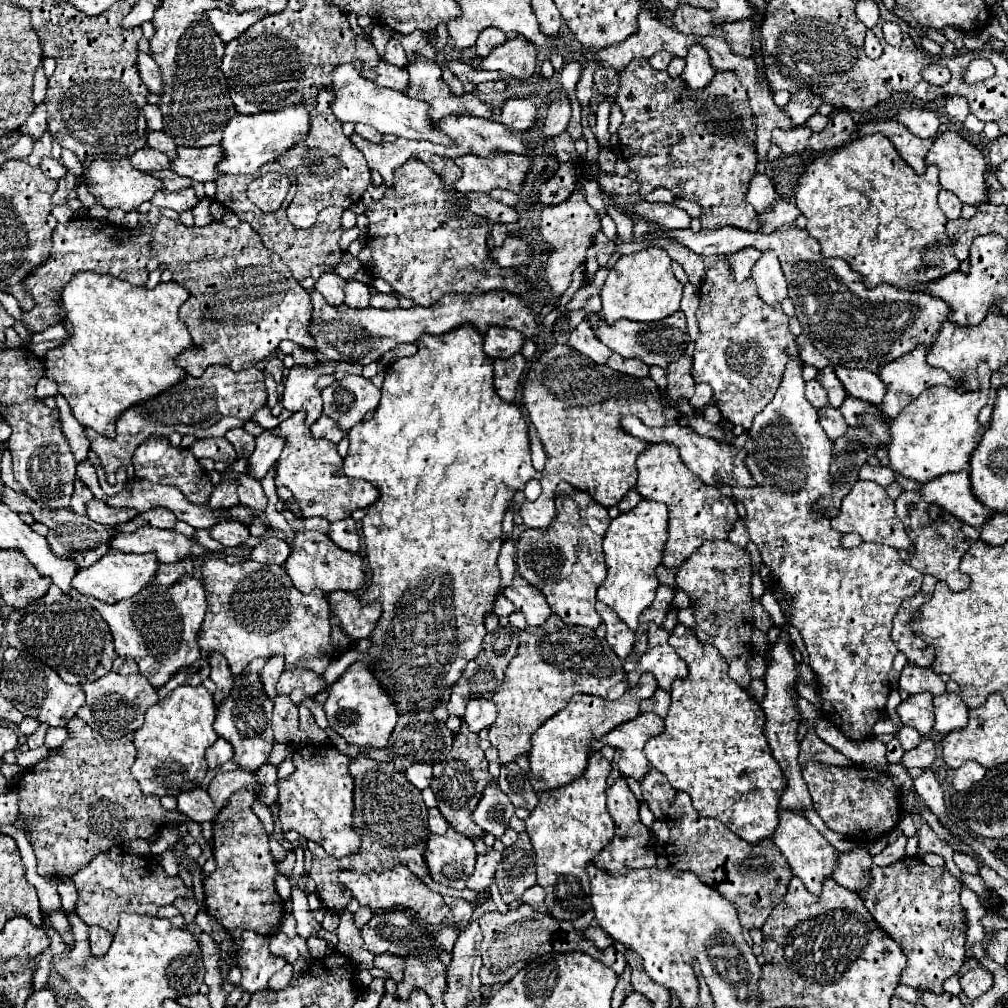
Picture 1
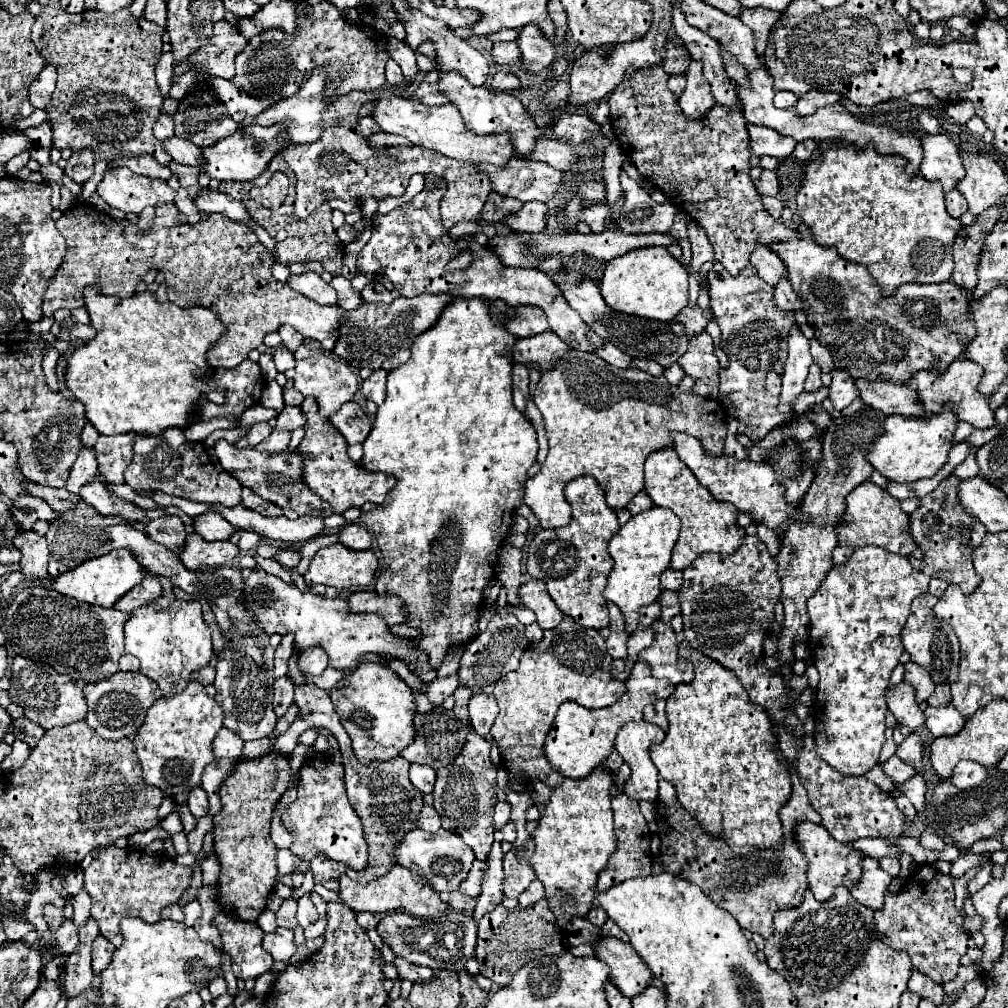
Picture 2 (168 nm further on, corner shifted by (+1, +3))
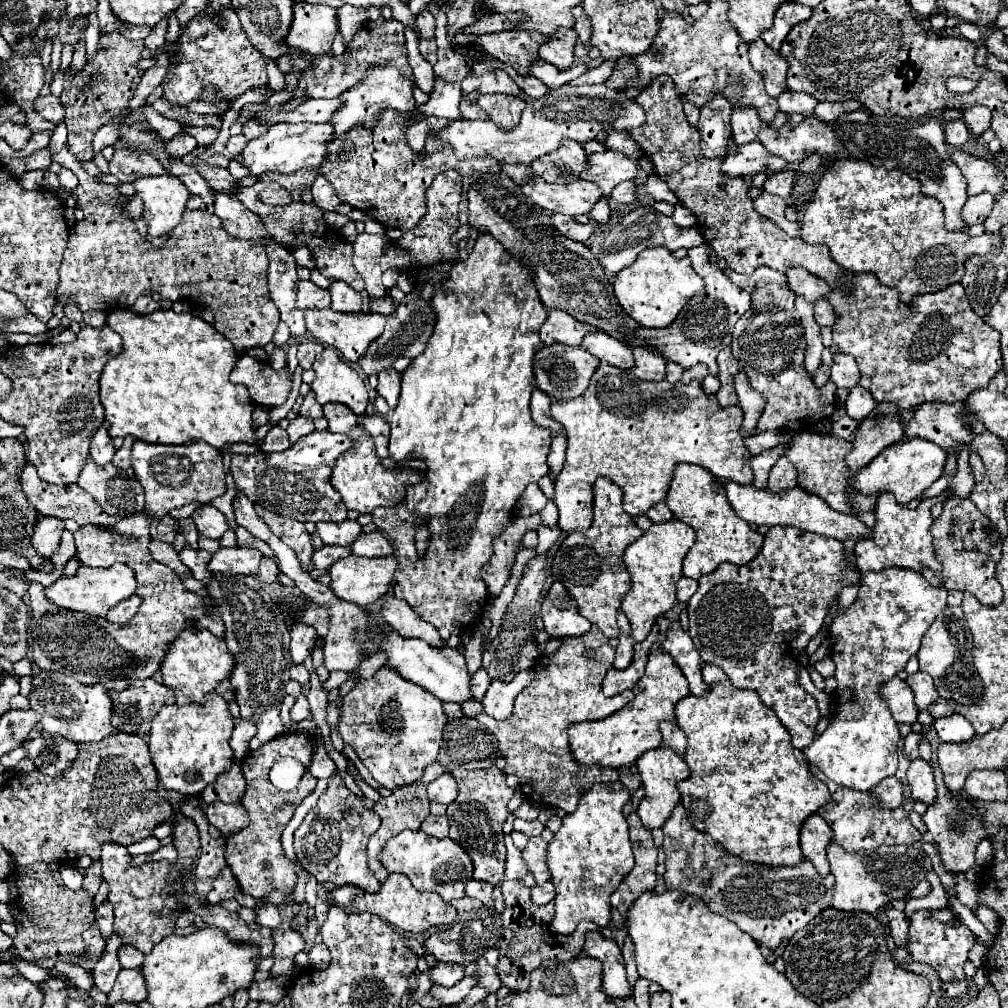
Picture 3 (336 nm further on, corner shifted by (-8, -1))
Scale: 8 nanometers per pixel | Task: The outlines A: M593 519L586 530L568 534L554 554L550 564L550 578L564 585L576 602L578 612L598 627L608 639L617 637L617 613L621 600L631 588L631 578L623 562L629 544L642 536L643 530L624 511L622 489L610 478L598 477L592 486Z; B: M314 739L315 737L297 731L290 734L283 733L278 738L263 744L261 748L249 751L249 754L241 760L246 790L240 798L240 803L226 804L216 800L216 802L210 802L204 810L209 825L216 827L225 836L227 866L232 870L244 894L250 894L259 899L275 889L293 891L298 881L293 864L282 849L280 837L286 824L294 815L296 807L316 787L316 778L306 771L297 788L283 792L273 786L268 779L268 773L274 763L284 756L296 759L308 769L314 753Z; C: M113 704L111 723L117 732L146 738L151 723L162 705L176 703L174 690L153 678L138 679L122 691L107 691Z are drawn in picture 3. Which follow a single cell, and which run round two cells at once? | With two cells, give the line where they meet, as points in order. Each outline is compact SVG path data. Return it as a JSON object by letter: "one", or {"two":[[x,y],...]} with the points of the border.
{"A":"one","B":{"two":[[241,802],[248,816],[248,822],[244,827],[231,832],[225,837]]},"C":"one"}

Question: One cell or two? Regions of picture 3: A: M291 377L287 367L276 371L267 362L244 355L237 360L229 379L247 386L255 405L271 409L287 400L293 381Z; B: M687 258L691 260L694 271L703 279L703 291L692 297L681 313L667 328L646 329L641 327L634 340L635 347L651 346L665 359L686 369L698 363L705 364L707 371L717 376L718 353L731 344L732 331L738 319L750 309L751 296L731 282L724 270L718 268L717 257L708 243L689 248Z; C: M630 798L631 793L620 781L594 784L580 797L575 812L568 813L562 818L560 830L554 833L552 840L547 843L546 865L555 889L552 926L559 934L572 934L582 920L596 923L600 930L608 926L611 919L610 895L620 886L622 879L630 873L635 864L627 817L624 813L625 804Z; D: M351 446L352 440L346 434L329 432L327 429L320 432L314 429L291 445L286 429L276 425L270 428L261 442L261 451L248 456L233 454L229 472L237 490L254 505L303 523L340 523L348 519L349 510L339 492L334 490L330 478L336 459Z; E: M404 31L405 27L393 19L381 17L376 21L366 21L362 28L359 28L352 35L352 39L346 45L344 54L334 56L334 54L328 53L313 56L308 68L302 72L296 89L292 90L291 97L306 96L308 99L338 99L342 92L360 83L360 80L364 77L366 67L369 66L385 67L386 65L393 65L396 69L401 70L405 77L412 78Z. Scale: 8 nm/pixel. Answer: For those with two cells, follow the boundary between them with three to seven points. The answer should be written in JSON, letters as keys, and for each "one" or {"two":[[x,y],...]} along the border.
{"A":"one","B":"one","C":"one","D":{"two":[[290,445],[273,452],[261,451]]},"E":"one"}

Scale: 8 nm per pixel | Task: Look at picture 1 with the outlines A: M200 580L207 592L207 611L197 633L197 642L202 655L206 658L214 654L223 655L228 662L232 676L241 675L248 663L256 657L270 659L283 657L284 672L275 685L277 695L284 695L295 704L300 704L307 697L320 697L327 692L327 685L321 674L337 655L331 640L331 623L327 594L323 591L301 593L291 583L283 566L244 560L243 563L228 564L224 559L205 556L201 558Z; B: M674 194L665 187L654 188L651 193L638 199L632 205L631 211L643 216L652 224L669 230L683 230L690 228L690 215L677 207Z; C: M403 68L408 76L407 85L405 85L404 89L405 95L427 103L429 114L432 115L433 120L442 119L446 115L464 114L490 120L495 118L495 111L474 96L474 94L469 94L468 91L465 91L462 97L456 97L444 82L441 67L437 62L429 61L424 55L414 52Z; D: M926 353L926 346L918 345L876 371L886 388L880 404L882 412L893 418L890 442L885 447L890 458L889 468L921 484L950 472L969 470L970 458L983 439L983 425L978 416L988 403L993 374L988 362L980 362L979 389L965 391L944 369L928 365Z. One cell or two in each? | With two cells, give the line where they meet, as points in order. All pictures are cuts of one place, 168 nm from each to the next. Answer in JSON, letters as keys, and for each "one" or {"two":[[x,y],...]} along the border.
{"A":{"two":[[285,670],[298,668],[312,670],[320,674]]},"B":{"two":[[642,199],[650,202],[674,202]]},"C":"one","D":{"two":[[959,388],[943,384],[928,386],[893,418]]}}

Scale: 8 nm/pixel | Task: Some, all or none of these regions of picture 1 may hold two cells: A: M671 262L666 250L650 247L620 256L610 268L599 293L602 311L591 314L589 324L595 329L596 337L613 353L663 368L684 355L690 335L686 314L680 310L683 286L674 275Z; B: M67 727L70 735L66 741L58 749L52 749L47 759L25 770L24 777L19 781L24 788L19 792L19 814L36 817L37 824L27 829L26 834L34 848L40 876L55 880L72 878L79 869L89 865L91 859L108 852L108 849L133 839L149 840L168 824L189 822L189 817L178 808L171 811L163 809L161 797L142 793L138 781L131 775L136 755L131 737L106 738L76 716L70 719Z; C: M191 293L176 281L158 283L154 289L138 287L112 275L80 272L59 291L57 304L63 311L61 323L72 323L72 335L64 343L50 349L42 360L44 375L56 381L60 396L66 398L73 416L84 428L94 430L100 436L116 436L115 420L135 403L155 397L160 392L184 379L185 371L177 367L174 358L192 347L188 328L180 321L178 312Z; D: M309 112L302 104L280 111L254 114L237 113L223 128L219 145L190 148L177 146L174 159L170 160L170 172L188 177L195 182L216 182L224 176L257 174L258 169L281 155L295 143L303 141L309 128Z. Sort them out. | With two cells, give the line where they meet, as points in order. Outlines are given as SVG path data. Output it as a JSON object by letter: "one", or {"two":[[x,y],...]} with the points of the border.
{"A":{"two":[[679,310],[650,322],[621,318],[611,324],[608,324],[600,314]]},"B":"one","C":"one","D":{"two":[[219,145],[222,157],[215,167],[219,176]]}}

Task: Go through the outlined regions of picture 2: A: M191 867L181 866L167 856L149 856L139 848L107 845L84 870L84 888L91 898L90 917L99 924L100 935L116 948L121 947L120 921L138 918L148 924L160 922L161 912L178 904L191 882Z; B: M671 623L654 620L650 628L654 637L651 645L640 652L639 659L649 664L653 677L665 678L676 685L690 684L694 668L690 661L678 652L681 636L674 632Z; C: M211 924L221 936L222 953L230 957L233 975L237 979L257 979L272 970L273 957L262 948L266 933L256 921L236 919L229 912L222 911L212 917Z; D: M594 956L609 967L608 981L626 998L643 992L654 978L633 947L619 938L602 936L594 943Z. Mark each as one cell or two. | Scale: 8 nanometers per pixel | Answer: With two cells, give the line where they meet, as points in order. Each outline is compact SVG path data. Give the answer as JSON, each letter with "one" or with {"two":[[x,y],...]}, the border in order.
{"A":"one","B":"one","C":"one","D":"one"}

